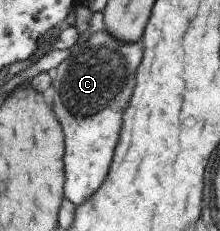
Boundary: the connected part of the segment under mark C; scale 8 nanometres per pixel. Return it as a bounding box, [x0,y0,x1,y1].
[51,28,144,205]

